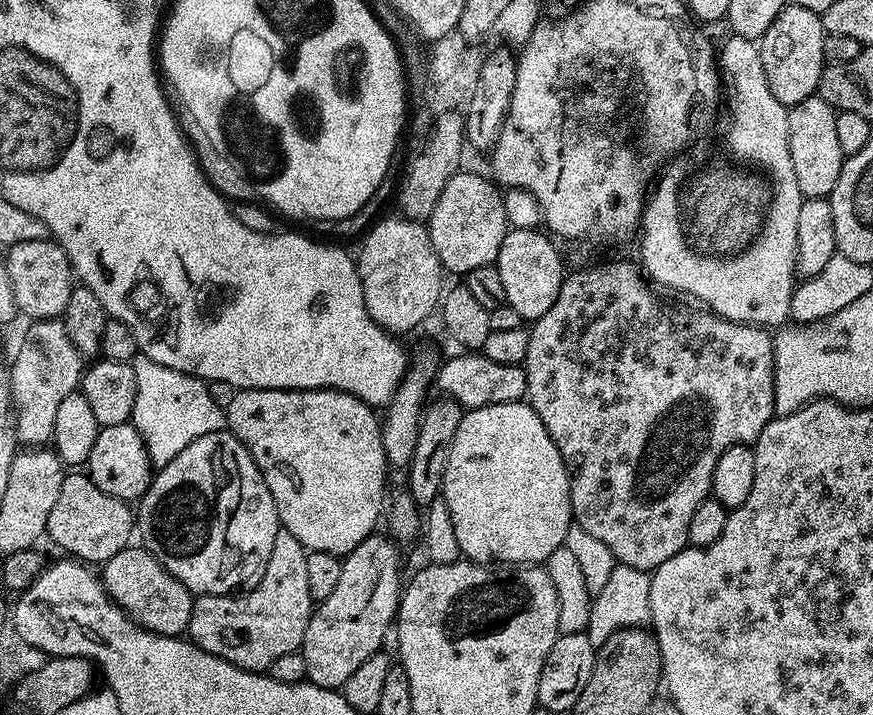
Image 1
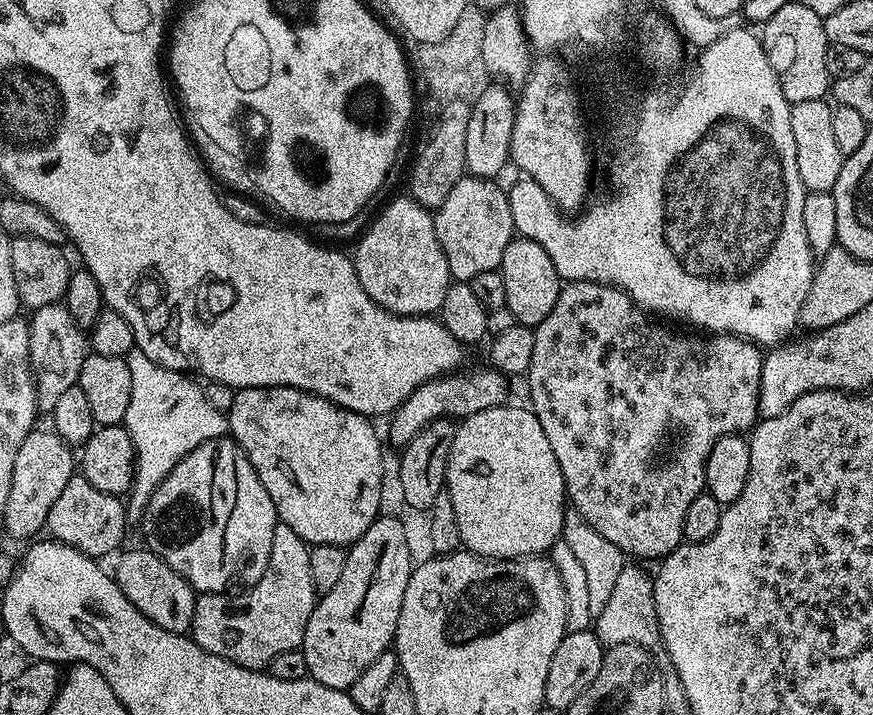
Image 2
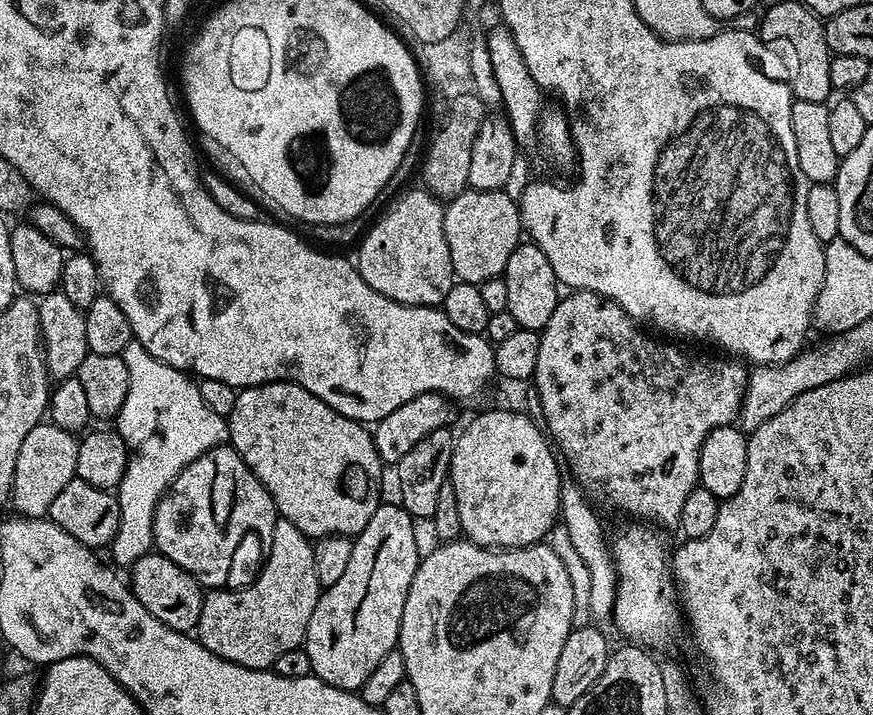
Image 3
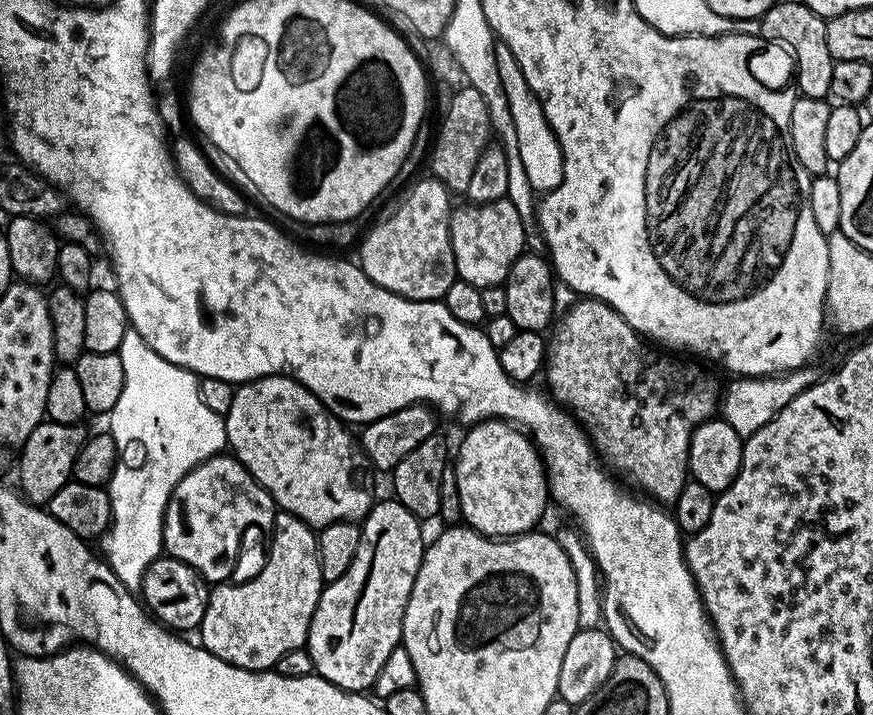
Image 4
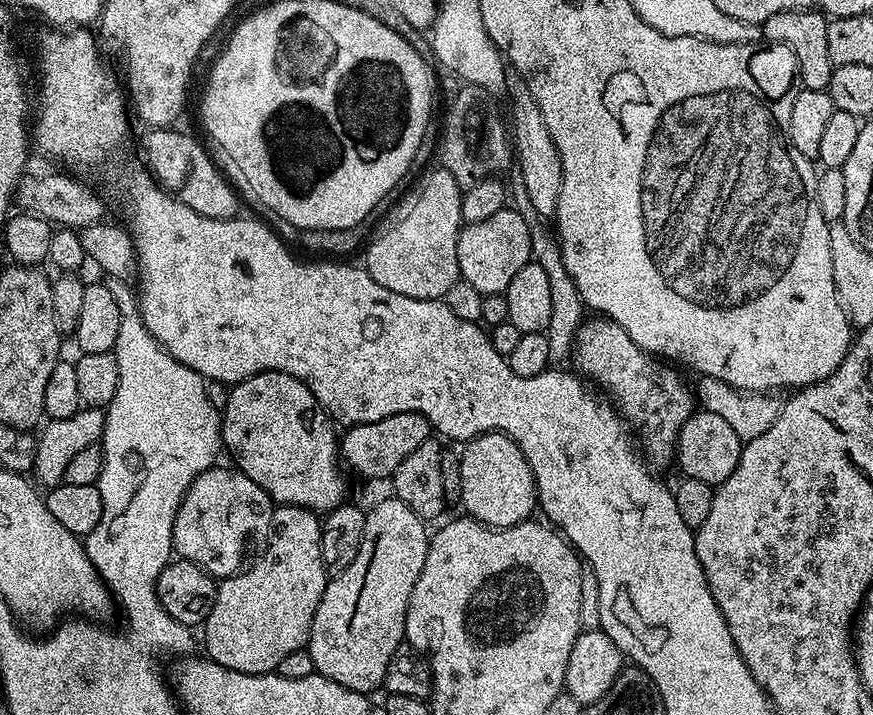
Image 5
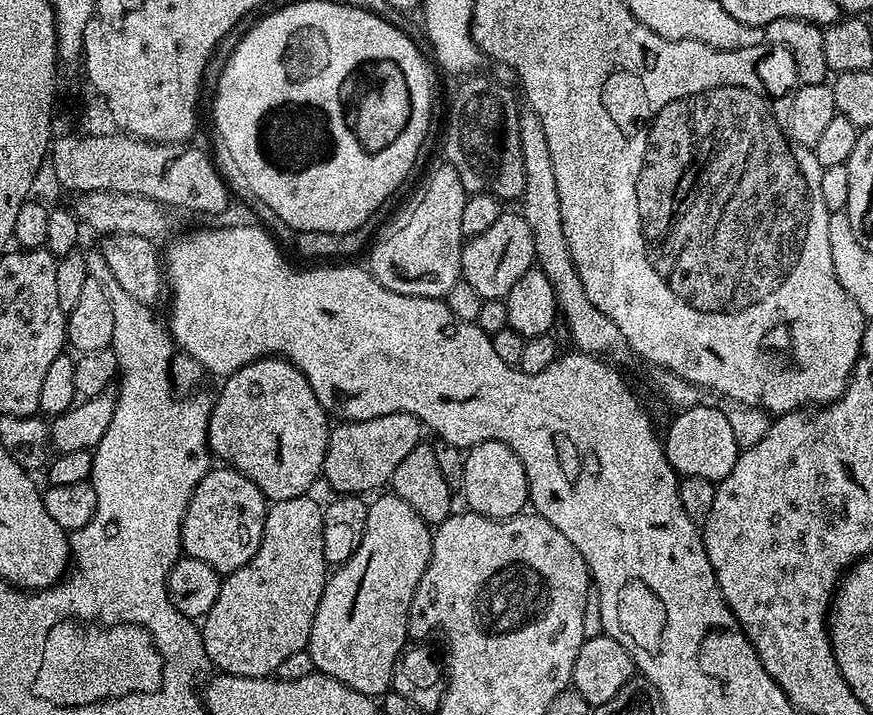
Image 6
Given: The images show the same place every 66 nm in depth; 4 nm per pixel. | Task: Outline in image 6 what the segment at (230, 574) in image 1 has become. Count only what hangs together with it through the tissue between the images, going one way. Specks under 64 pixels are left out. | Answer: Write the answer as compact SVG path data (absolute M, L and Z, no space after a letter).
M231 466L213 467L198 482L186 506L180 527L180 546L185 556L206 562L216 572L227 574L246 566L264 537L264 516L268 512L266 497L250 478Z

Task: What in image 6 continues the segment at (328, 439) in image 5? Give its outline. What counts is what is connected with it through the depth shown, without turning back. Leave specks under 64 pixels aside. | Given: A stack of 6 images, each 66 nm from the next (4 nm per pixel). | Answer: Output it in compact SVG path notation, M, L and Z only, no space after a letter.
M265 356L263 360L255 360L246 366L242 366L242 370L235 372L233 376L227 377L223 381L224 384L217 394L216 400L211 405L212 413L208 419L208 447L213 457L221 456L225 465L231 466L236 471L241 472L246 478L250 478L250 482L254 482L260 488L260 493L269 501L285 500L286 498L294 498L311 493L313 490L312 483L318 480L318 477L324 470L324 455L328 449L328 433L330 431L329 413L324 411L323 406L318 402L318 398L314 394L314 390L310 390L310 382L306 382L306 378L302 374L302 370L295 368L290 361L278 356Z

